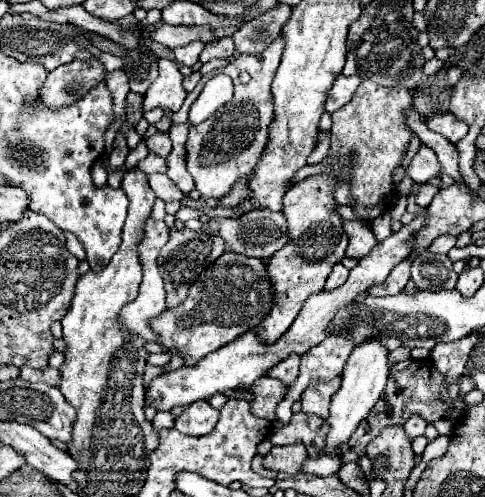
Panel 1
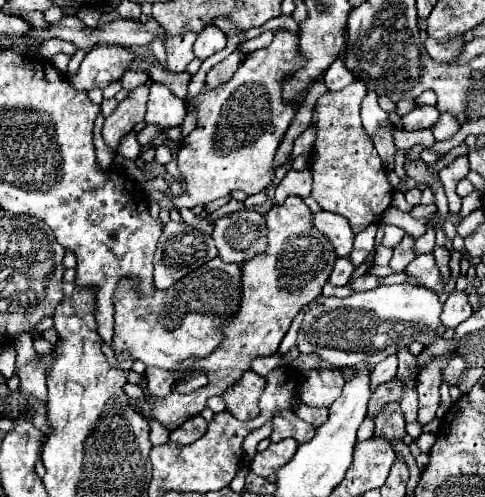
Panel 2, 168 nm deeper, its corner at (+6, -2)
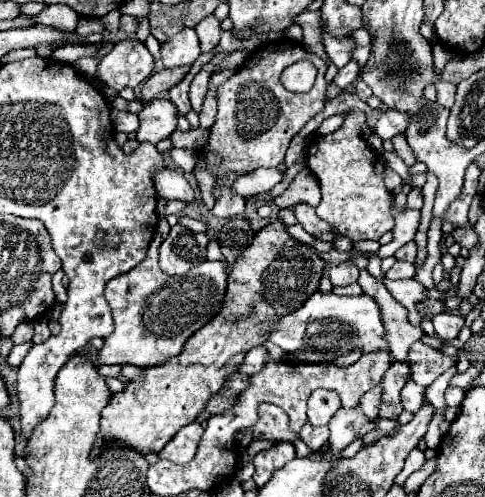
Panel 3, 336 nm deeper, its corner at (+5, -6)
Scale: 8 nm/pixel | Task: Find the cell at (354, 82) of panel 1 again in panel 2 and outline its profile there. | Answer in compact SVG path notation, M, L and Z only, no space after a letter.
M336 58L332 62L332 66L328 68L326 76L324 76L324 82L328 86L328 90L342 90L344 86L348 86L350 82L354 82L354 76L352 72L346 68L344 60L342 58Z

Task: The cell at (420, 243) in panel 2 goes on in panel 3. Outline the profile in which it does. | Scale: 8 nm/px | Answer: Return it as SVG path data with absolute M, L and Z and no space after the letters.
M407 242L405 246L401 246L395 252L397 260L405 260L405 262L415 262L417 260L417 244L415 242Z

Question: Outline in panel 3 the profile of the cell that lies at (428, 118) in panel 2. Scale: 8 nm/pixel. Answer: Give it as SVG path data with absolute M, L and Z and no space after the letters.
M385 110L381 114L381 118L377 120L375 132L383 138L383 140L391 140L397 134L403 134L409 126L411 116L403 114L403 112L395 112L395 110Z

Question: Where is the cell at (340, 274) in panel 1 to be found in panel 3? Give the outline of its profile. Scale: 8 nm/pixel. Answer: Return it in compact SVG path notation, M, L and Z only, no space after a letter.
M345 260L339 266L329 268L329 278L331 278L333 286L347 286L347 284L357 282L359 268L351 260Z

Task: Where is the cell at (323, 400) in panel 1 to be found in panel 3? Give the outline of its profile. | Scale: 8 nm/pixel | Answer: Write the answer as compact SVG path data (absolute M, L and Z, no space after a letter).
M307 422L307 424L301 428L299 436L301 436L301 440L303 440L313 452L317 452L317 450L321 450L321 446L327 442L327 438L329 438L329 428L327 428L327 426L313 426L313 424Z

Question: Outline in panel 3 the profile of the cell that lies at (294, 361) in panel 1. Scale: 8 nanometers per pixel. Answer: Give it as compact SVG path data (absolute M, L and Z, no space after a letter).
M255 346L243 360L243 364L239 366L239 372L247 374L247 376L253 376L257 372L261 372L267 364L267 350L263 346Z

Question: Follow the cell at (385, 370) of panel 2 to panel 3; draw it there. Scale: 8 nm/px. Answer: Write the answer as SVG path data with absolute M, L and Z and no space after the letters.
M377 384L375 388L371 388L367 394L363 394L361 398L361 408L367 414L367 418L375 420L377 412L379 412L379 404L381 404L381 384Z

